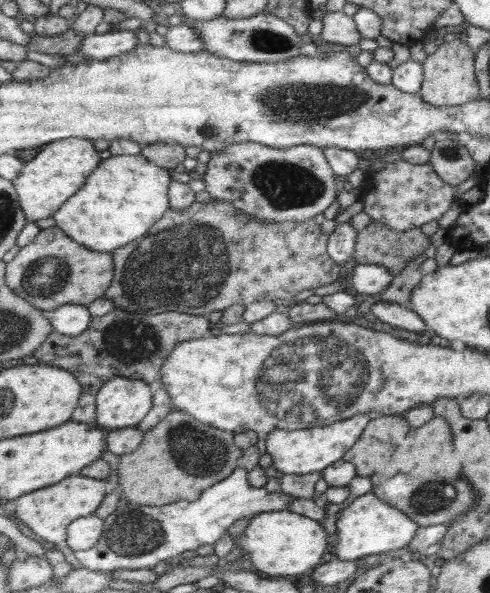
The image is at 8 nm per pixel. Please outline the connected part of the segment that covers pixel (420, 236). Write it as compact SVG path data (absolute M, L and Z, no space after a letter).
M372 222L358 232L356 247L351 259L358 264L378 264L379 266L385 264L385 266L389 266L388 271L395 277L408 263L419 256L423 256L429 245L430 237L425 235L420 227L396 230L389 228L388 225Z

